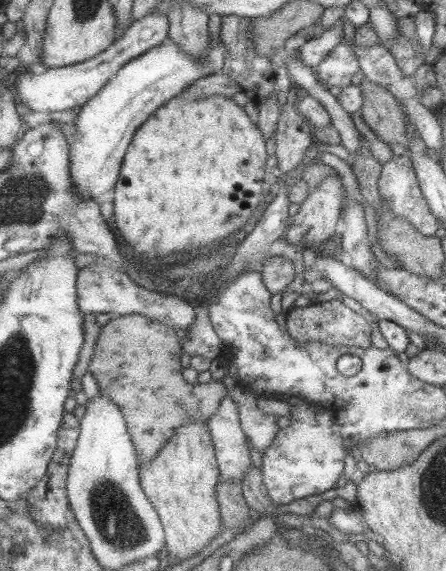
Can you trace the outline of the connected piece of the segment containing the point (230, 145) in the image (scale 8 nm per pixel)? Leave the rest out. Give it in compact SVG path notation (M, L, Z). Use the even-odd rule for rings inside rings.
M181 94L174 97L162 108L159 108L135 134L134 140L125 156L118 183L113 187L111 195L114 204L113 219L116 227L127 247L131 247L134 254L137 255L137 259L141 259L141 261L157 259L157 261L161 262L163 257L175 256L175 253L189 253L193 249L207 248L214 241L221 244L231 242L231 236L241 231L241 225L247 221L247 217L253 213L253 209L261 201L261 183L263 183L263 175L265 175L263 167L265 167L265 157L268 156L265 153L263 138L263 133L258 126L249 120L249 117L243 112L243 108L237 106L230 97L210 95L209 97L194 99L194 97L186 97L186 95Z

